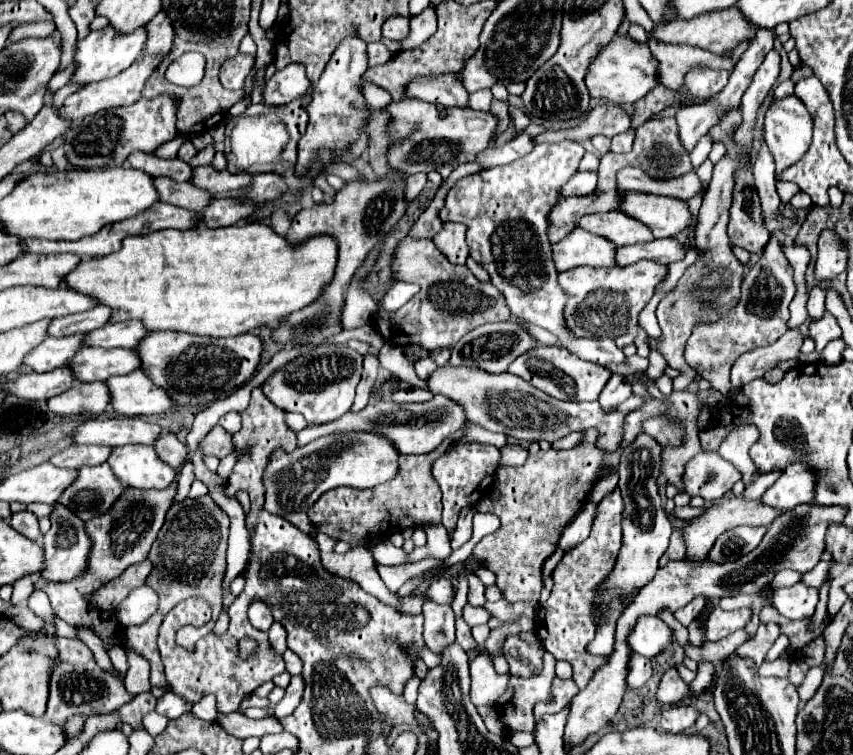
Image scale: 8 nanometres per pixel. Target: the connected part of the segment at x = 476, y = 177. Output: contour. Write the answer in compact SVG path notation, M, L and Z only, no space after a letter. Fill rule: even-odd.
M571 140L559 142L559 144L539 144L535 150L507 166L495 166L487 168L479 174L473 174L469 178L459 180L455 188L445 198L445 206L439 212L443 222L463 222L467 230L467 244L469 244L469 254L489 272L491 282L503 292L507 298L507 306L511 308L511 314L519 320L537 324L549 332L553 332L561 346L567 348L571 354L579 356L581 360L589 360L595 364L607 364L607 362L623 362L625 356L623 352L615 346L613 340L595 340L595 338L575 338L575 334L569 330L565 322L565 304L567 304L567 292L559 288L557 282L557 268L553 262L553 252L551 252L551 242L549 242L549 212L551 208L563 198L561 188L563 184L577 172L579 160L583 158L585 148L581 144L575 144Z

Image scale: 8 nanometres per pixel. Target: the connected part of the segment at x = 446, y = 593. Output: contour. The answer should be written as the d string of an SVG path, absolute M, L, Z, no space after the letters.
M437 580L431 584L431 590L429 590L429 598L433 598L435 602L451 602L453 596L455 596L457 588L451 584L451 580Z

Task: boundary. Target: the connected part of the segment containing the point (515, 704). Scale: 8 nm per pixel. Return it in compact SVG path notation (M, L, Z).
M545 652L543 656L543 670L533 678L517 678L511 676L509 694L513 698L501 706L501 722L505 724L505 734L511 734L515 730L533 732L535 720L533 720L533 706L537 702L551 700L551 682L555 678L555 656Z

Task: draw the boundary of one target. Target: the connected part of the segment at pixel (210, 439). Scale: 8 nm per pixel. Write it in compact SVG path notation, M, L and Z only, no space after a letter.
M219 424L211 428L211 432L199 442L197 446L203 456L213 455L217 458L222 459L227 456L231 450L233 450L233 442L231 442L231 434L225 432Z

